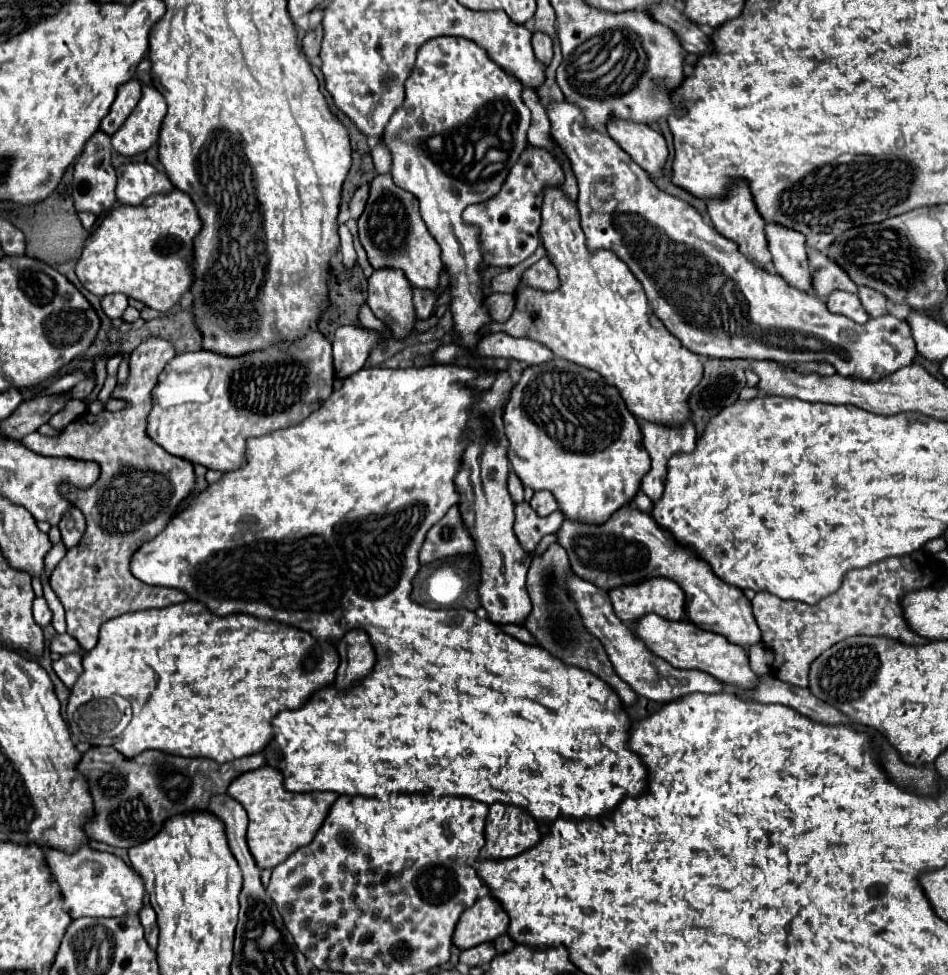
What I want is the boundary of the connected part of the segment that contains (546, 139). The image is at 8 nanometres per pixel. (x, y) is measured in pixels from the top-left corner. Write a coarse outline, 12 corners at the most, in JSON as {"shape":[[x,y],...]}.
{"shape":[[533,90],[521,98],[531,110],[529,144],[547,148],[559,158],[549,134],[549,118]]}

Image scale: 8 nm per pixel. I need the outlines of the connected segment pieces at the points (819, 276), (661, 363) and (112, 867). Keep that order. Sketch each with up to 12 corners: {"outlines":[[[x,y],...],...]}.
{"outlines":[[[811,250],[815,294],[857,292],[857,284],[825,254]],[[545,188],[561,284],[519,282],[495,332],[599,372],[639,420],[679,426],[699,356],[577,204]],[[81,846],[47,850],[63,910],[123,916],[143,908],[141,876]]]}

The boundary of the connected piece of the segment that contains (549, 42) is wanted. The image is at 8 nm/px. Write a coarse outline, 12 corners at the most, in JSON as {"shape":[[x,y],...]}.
{"shape":[[533,32],[535,56],[549,64],[553,58],[553,38]]}

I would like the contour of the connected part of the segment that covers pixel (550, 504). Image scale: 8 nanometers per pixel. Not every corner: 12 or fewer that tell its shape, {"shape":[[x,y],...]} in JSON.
{"shape":[[547,490],[535,492],[531,508],[539,516],[557,510],[557,500]]}

